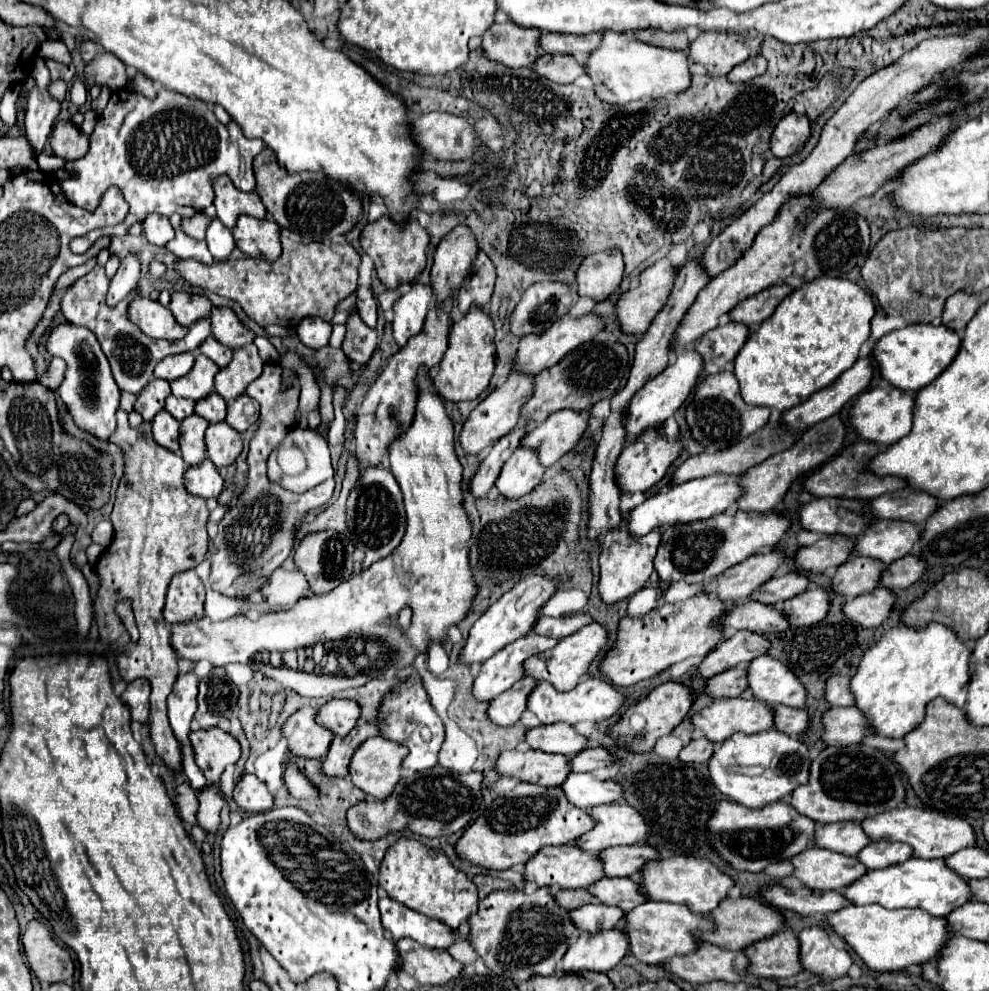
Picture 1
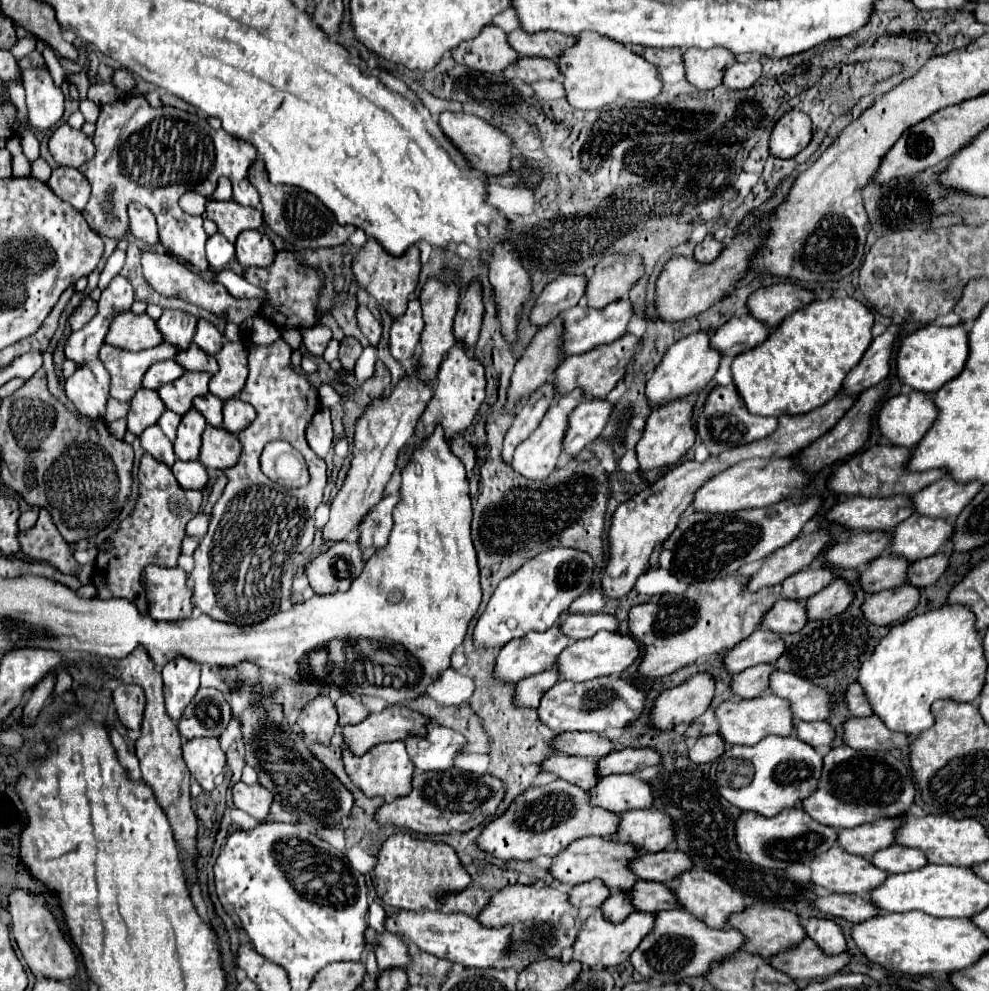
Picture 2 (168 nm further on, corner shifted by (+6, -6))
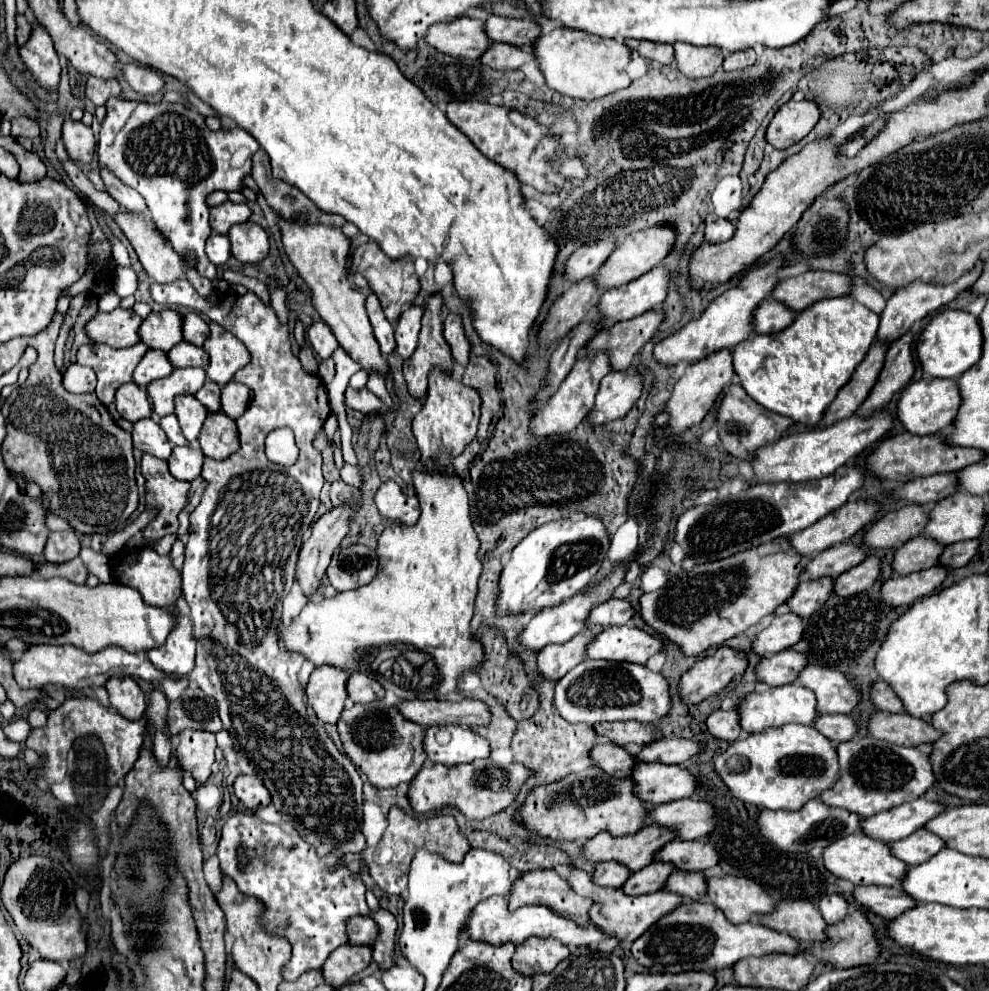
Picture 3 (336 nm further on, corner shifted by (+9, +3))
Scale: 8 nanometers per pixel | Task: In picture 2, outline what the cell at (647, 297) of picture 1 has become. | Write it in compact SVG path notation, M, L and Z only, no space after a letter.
M756 227L748 233L742 233L738 235L732 245L728 245L712 263L706 263L706 265L700 265L696 263L692 257L672 257L658 281L656 281L656 297L654 297L654 307L656 307L656 315L658 319L662 321L684 321L688 317L694 317L702 311L706 311L712 303L720 301L722 297L726 297L734 285L742 279L742 275L748 271L748 261L750 261L750 255L756 253L758 249L758 241L762 241L762 235L764 235L766 227Z

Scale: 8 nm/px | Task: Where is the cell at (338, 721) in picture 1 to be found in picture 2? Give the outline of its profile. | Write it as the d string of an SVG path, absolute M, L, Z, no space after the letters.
M344 693L338 701L336 701L336 711L338 711L338 725L346 727L346 725L356 725L358 721L362 721L368 711L362 703L358 703L352 695Z

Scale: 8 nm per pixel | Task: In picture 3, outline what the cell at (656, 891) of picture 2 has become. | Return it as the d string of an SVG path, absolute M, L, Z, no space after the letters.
M677 870L667 880L667 890L687 896L691 900L705 900L707 898L707 878L705 872L685 872Z

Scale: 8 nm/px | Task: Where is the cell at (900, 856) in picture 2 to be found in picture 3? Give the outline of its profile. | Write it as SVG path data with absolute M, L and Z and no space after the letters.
M921 828L915 834L893 842L891 850L899 860L903 860L911 866L917 866L917 864L929 860L931 856L935 856L943 846L945 846L945 842L939 836L933 836L933 832L929 832L927 828Z

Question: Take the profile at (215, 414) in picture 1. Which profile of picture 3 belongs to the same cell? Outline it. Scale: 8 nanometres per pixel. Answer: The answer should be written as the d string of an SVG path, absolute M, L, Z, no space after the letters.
M205 380L203 388L195 394L195 398L209 410L209 412L217 412L221 410L221 386L211 382L211 380Z

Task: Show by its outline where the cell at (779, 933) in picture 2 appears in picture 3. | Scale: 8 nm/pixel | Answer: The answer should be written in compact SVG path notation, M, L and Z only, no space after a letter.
M787 900L779 902L773 914L759 916L763 926L775 928L777 932L789 932L805 942L823 942L827 940L825 928L827 922L823 920L817 904L809 900Z

